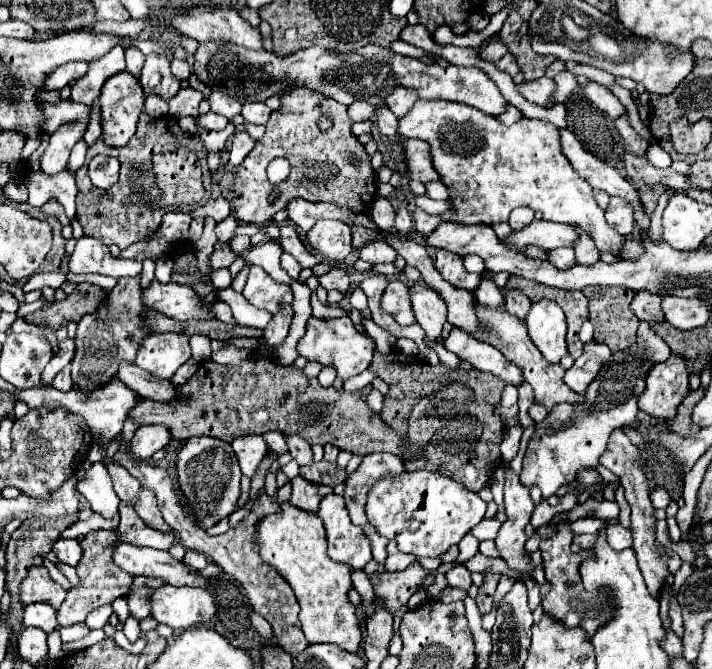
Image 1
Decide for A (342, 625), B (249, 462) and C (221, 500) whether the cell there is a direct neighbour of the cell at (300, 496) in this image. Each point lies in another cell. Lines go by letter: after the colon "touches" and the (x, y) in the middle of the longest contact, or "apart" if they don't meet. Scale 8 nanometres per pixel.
A: touches (302, 508)
B: apart
C: apart

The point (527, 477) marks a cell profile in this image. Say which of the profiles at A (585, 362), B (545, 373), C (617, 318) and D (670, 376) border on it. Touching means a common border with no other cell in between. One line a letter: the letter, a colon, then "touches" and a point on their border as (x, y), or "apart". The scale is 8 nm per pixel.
A: touches (598, 373)
B: touches (569, 404)
C: touches (632, 345)
D: touches (646, 375)

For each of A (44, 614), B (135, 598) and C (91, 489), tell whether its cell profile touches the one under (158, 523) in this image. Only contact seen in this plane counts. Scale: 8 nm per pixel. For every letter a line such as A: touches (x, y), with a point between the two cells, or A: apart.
A: apart
B: apart
C: apart

